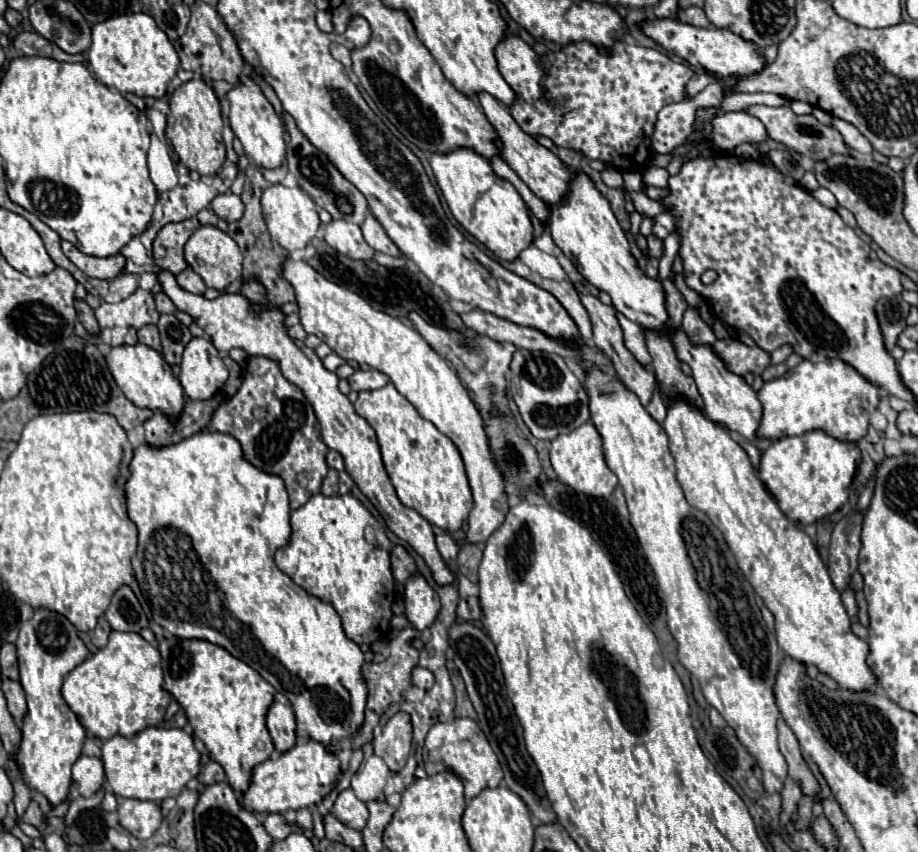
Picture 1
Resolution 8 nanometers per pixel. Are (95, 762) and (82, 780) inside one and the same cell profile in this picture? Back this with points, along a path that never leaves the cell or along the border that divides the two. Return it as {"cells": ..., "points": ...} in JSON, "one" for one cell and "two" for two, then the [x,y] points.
{"cells":"one","points":[[92,777]]}

